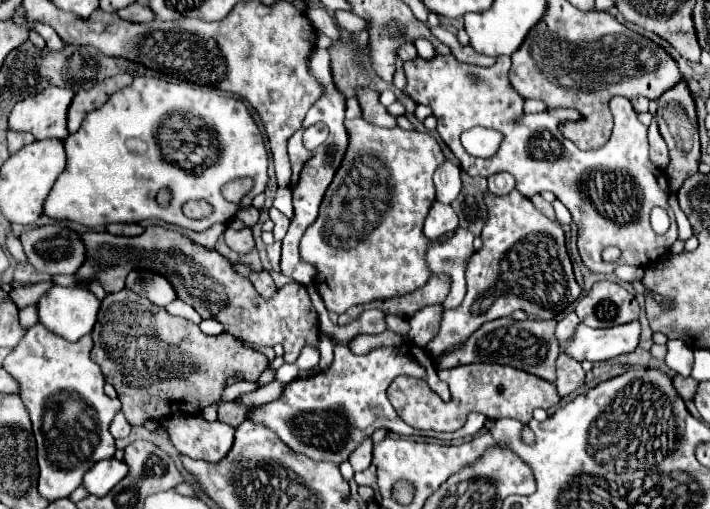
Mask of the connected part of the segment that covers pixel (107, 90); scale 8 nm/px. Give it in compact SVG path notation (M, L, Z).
M118 74L114 78L106 78L106 80L98 82L98 86L94 86L90 90L76 92L76 96L70 104L70 110L68 110L68 130L70 130L70 134L74 134L80 128L80 124L82 124L82 120L88 112L102 106L108 100L110 94L128 86L130 82L132 82L130 74Z

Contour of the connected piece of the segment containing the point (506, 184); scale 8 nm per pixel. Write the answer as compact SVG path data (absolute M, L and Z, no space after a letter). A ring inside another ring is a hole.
M500 172L488 178L488 190L492 194L508 194L514 188L514 176L508 172Z

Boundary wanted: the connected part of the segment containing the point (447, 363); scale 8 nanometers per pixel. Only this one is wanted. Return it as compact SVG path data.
M498 318L492 322L486 322L480 330L476 330L464 348L460 348L456 354L438 356L436 366L438 368L454 368L460 364L472 364L472 362L494 362L494 364L506 364L518 370L524 370L528 374L540 376L548 382L556 380L556 368L554 362L558 358L558 340L554 336L556 320L524 320L516 322L512 318Z

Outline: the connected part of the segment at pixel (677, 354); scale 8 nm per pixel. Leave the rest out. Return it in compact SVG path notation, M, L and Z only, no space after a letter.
M668 340L666 346L668 346L668 354L666 354L668 368L672 368L674 372L678 372L682 376L690 376L692 350L682 340Z

